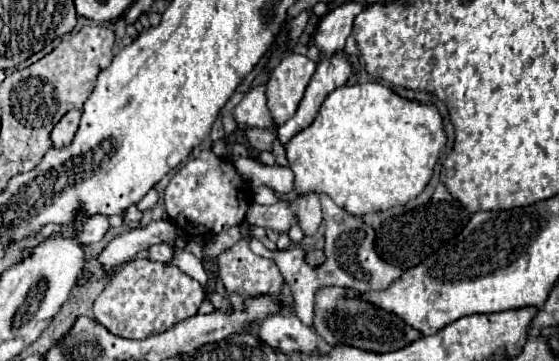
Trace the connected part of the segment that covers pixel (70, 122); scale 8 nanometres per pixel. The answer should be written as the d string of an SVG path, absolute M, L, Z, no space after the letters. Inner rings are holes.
M71 111L53 127L51 145L55 149L63 149L73 141L73 137L77 133L77 127L79 127L79 119L81 119L81 111Z

